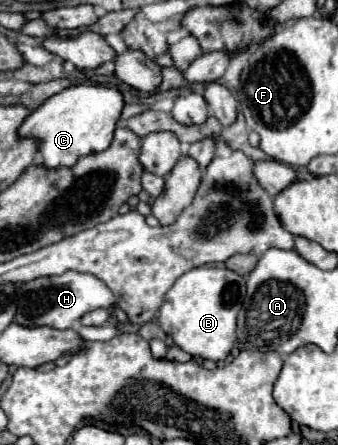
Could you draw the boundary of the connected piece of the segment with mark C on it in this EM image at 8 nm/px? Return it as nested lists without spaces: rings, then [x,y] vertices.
[[[76,84],[70,86],[52,98],[48,98],[40,108],[36,108],[20,126],[20,136],[34,136],[40,140],[40,158],[44,166],[74,166],[80,156],[106,150],[118,126],[118,120],[124,110],[124,96],[116,88],[94,86],[94,84]]]

